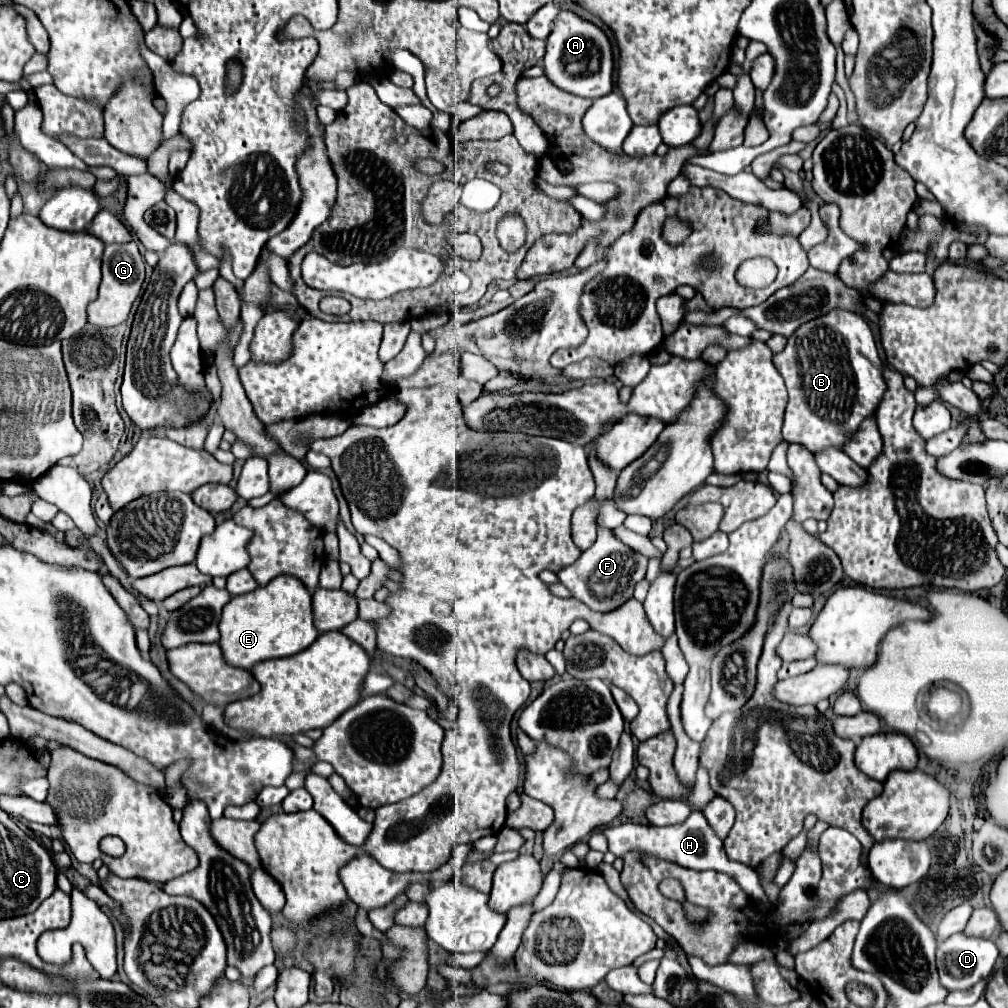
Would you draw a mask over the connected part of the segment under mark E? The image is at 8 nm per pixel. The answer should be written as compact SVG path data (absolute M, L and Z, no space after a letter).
M278 576L268 586L258 586L254 592L234 596L224 606L218 626L218 644L224 660L230 666L248 670L264 660L286 658L302 652L318 638L318 630L312 620L312 596L294 576Z

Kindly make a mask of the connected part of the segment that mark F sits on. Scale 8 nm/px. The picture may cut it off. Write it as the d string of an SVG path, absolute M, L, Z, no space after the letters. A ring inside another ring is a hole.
M597 527L597 538L594 546L590 546L586 552L580 554L576 562L570 566L564 566L556 576L560 584L564 584L574 598L590 606L598 612L610 612L622 606L628 598L632 598L636 582L640 582L646 574L646 558L626 544L622 544L610 530Z

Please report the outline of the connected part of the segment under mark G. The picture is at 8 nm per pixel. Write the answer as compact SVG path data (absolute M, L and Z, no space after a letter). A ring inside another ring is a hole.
M136 242L128 244L110 244L102 256L102 282L98 298L88 306L88 322L102 328L112 328L126 322L134 300L140 296L146 274L144 274L144 258L138 252Z

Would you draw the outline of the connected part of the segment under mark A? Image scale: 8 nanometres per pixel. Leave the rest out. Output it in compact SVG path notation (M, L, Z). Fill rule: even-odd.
M562 10L558 20L554 20L542 62L546 78L550 78L550 82L554 82L554 86L560 90L568 90L570 94L592 100L612 92L612 50L608 38L594 24L568 10Z

